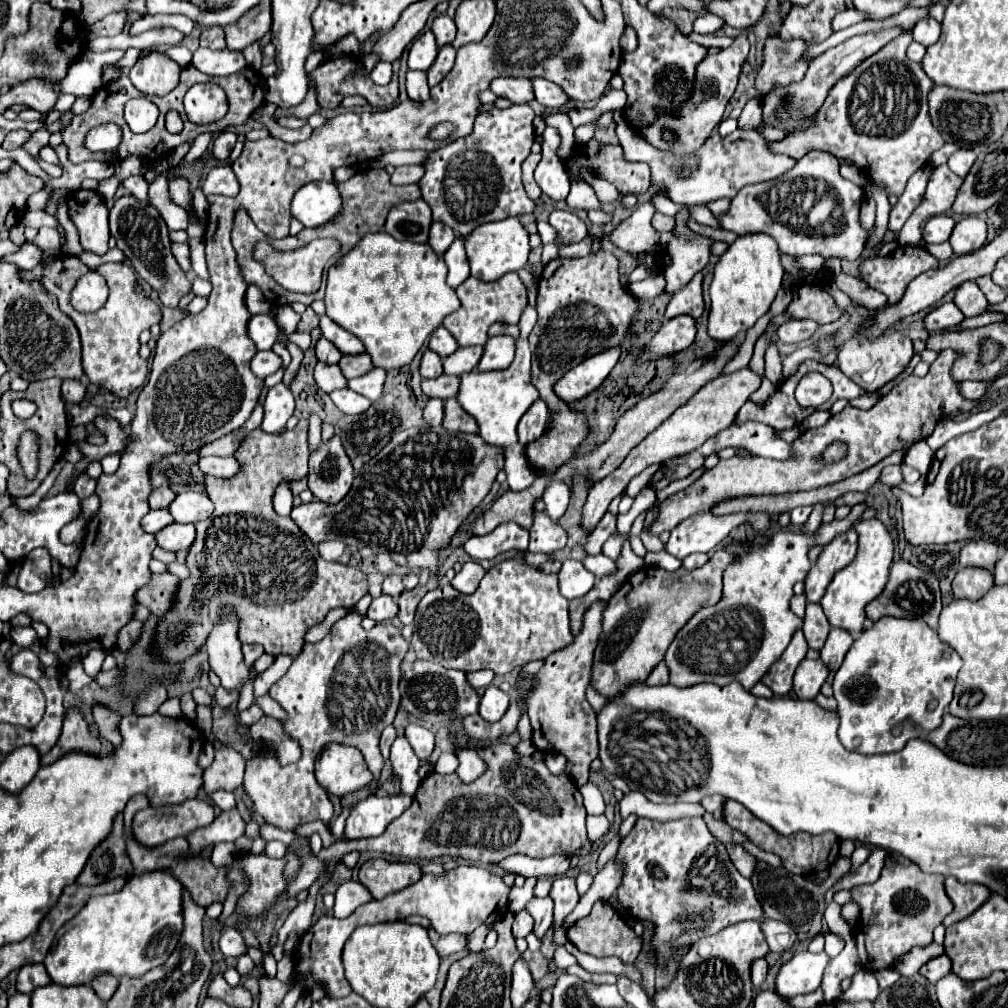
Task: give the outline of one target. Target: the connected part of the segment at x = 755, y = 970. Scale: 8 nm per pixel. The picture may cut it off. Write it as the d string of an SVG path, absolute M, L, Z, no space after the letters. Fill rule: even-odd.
M759 958L759 960L755 960L755 962L753 962L753 966L751 966L753 986L755 986L755 988L759 988L759 986L763 984L765 976L767 976L767 960L765 960L765 958Z

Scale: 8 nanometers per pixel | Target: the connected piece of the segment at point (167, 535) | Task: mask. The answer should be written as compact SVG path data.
M173 522L173 524L165 526L161 532L157 532L155 538L163 550L169 550L169 552L189 550L195 540L195 526Z

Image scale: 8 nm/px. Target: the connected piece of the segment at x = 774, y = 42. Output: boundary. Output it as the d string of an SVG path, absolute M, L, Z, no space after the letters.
M771 34L763 50L767 62L763 62L755 78L757 94L765 96L765 92L771 92L775 86L793 84L805 78L805 68L811 64L811 58L803 58L807 48L809 44L803 40L783 42L777 34Z

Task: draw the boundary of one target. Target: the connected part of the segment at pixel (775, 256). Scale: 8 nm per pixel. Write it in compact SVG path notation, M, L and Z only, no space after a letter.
M743 234L729 244L727 252L723 252L715 264L713 282L709 288L709 334L719 342L727 342L735 338L737 332L751 328L775 300L783 274L785 268L781 264L781 252L769 234Z

